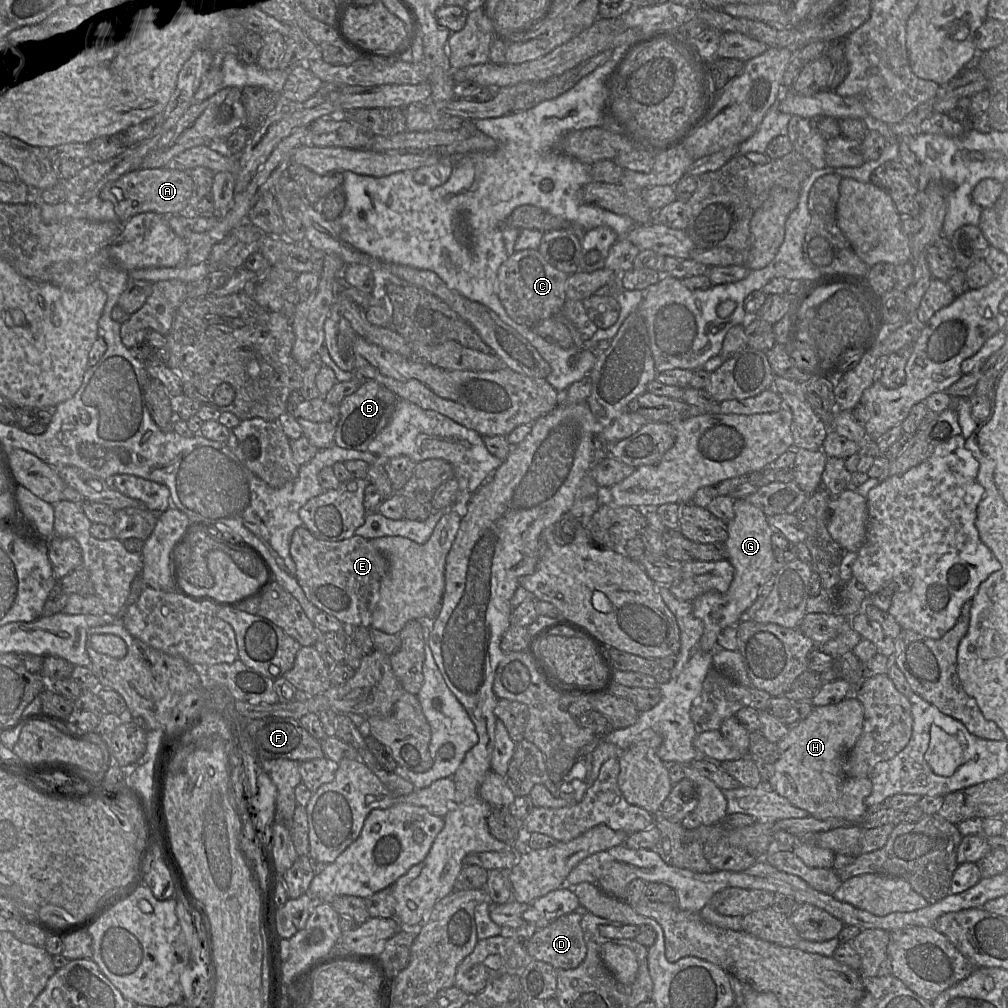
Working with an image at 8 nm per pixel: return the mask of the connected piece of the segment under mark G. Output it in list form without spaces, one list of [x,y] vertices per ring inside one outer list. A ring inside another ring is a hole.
[[[744,498],[734,499],[734,517],[727,523],[728,537],[722,544],[727,559],[734,568],[732,582],[725,593],[711,591],[692,601],[693,614],[703,622],[703,634],[699,640],[703,652],[713,653],[717,648],[717,636],[728,626],[736,626],[742,613],[752,605],[758,590],[775,572],[776,557],[772,550],[773,528],[762,510]]]

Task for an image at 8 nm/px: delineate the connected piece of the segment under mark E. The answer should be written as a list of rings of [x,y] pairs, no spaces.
[[[300,526],[293,532],[290,555],[296,565],[296,579],[314,606],[343,624],[371,627],[380,585],[389,569],[387,556],[373,546],[371,539],[354,535],[342,541],[322,541]]]

